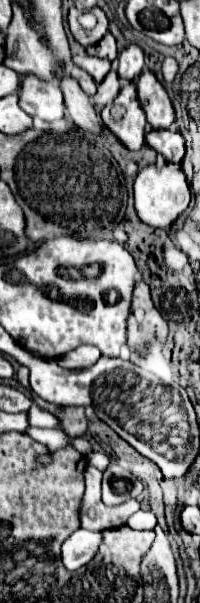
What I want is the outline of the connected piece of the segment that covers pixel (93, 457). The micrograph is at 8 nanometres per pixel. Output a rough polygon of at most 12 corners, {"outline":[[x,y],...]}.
{"outline":[[104,452],[88,454],[88,464],[106,470],[110,462]]}

